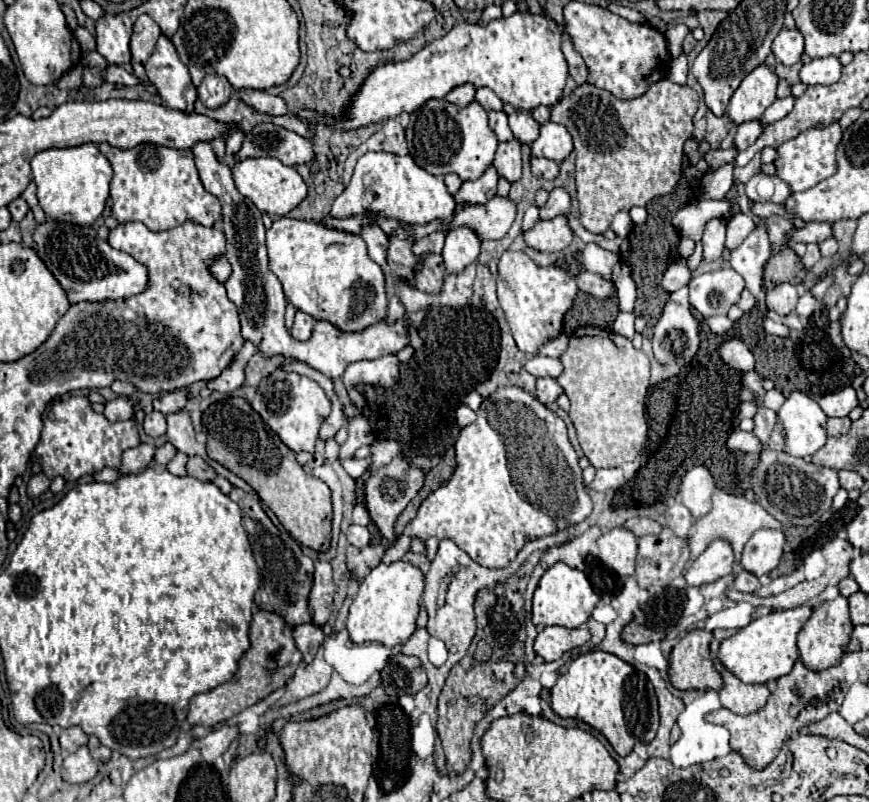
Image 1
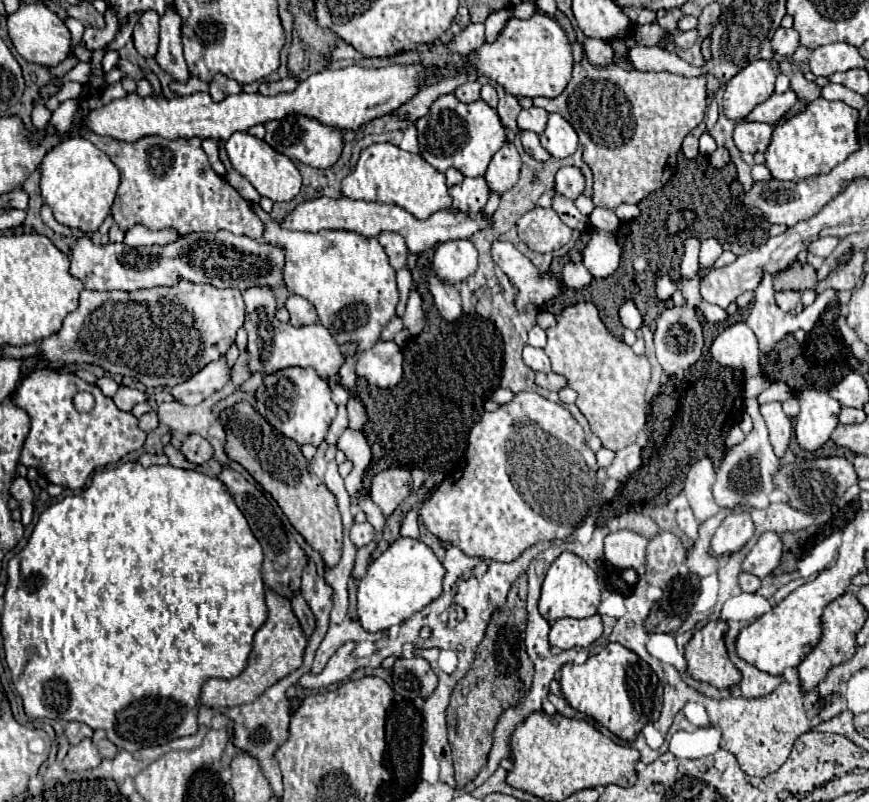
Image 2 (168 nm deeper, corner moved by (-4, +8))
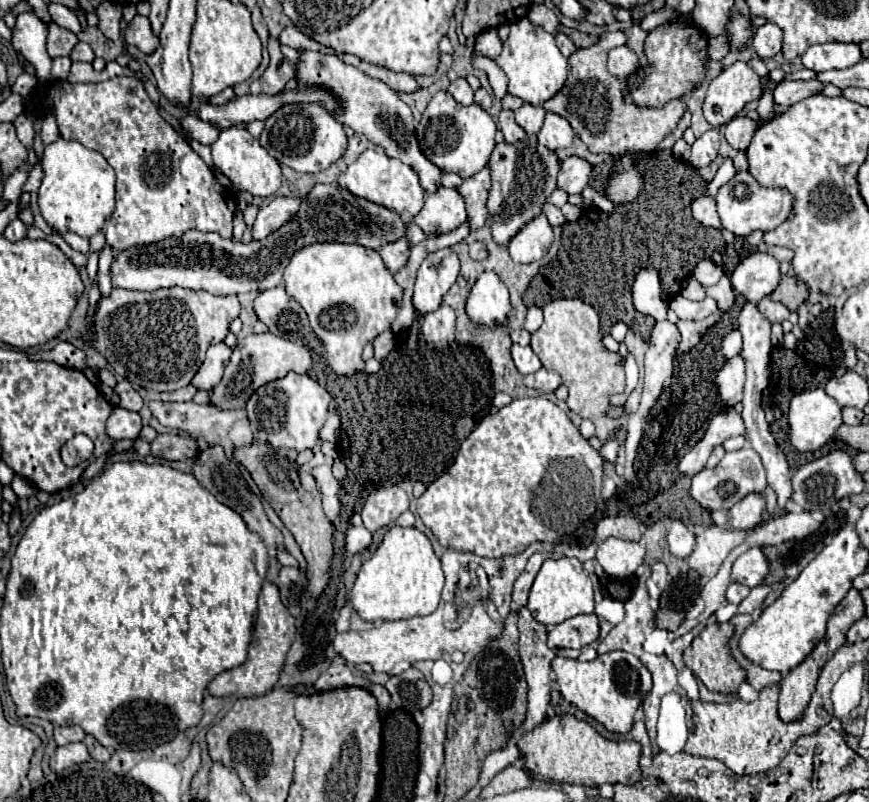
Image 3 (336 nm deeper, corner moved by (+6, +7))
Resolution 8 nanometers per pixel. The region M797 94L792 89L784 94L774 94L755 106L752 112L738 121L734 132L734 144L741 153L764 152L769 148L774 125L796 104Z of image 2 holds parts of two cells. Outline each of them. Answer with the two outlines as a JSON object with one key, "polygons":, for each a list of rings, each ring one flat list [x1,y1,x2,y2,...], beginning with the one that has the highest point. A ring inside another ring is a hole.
{"polygons":[[[792,89,784,94,774,94,755,106,752,112,742,118,745,122,760,122,770,124,770,126,777,125,779,118,781,118,790,108,796,104,797,94]],[[738,121,734,132,734,144,741,153,764,152,769,148,774,126,760,122]]]}

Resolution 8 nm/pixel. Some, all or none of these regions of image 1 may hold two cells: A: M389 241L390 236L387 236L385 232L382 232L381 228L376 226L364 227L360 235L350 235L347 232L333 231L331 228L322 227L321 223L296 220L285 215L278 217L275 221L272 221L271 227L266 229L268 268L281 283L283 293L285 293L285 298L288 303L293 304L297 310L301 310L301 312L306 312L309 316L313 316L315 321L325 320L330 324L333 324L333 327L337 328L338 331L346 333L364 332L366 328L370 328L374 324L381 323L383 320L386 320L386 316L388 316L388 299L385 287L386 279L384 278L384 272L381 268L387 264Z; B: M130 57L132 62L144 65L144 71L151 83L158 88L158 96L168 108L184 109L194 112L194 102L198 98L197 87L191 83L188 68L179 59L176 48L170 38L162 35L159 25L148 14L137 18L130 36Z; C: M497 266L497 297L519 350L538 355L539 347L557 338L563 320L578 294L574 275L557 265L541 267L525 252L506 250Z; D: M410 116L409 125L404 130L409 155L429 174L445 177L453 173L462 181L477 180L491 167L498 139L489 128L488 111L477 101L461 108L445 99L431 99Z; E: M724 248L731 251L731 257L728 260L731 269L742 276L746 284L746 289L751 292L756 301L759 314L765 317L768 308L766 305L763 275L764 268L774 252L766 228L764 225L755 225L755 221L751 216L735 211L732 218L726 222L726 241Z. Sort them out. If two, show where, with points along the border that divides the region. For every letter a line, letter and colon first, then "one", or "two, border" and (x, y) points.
A: two, border (360, 234), (360, 237), (366, 243), (368, 255), (381, 266)
B: two, border (162, 36), (156, 40), (154, 49), (144, 65)
C: one
D: one
E: two, border (756, 225), (743, 239), (731, 251)

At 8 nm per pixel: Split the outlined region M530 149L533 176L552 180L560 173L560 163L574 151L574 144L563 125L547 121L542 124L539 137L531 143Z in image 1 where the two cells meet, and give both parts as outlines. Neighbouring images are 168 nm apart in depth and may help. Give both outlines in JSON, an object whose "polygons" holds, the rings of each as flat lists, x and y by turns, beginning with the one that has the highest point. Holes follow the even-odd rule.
{"polygons":[[[547,121,540,128,539,137,530,145,531,154,547,158,560,165,574,151,572,136,556,122]],[[533,155,530,156,530,159,531,172,537,178,552,180,560,173,560,165,553,160,538,158]]]}

